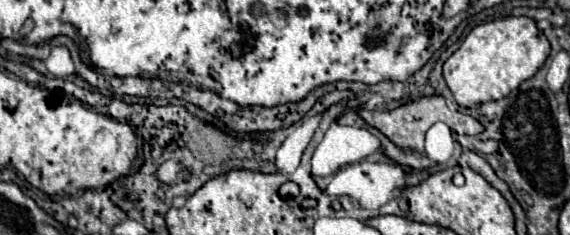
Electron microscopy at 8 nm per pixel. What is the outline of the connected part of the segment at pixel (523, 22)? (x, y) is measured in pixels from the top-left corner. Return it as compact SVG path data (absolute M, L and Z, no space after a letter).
M504 17L504 19L494 19L482 25L476 25L464 43L460 45L458 51L454 51L446 63L444 63L444 79L446 85L450 87L456 103L460 107L474 107L486 101L496 101L500 97L506 97L512 89L516 89L522 81L530 79L546 61L550 53L550 43L544 37L544 33L536 27L536 23L530 17Z

